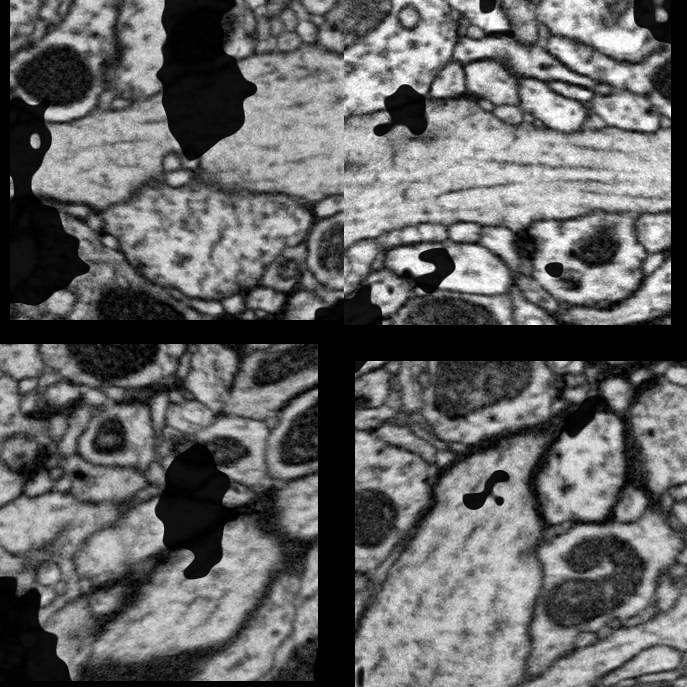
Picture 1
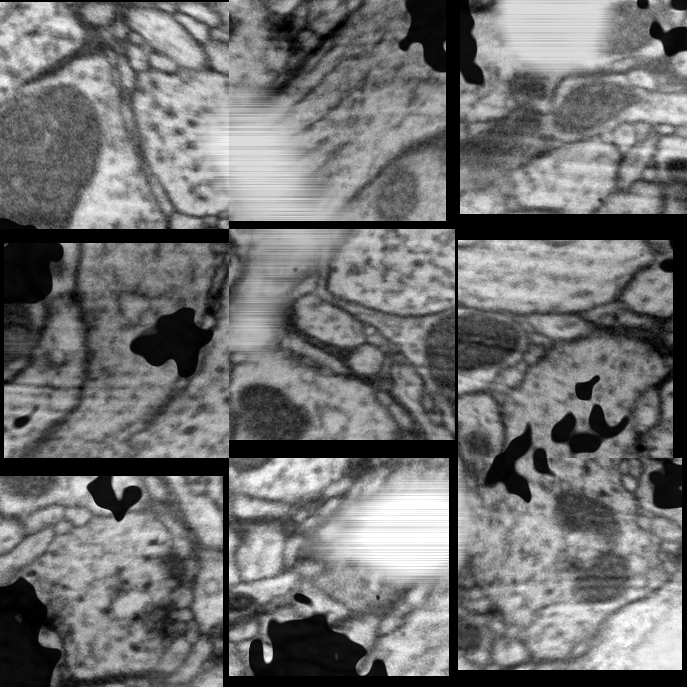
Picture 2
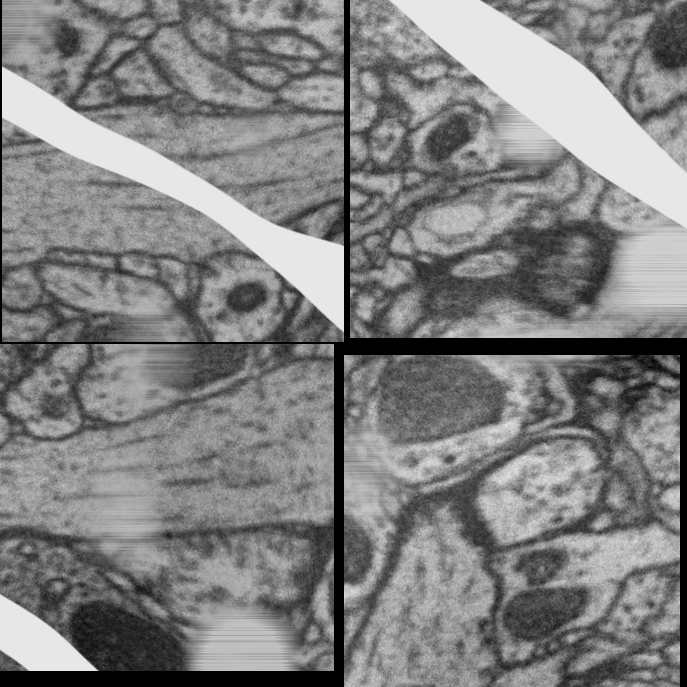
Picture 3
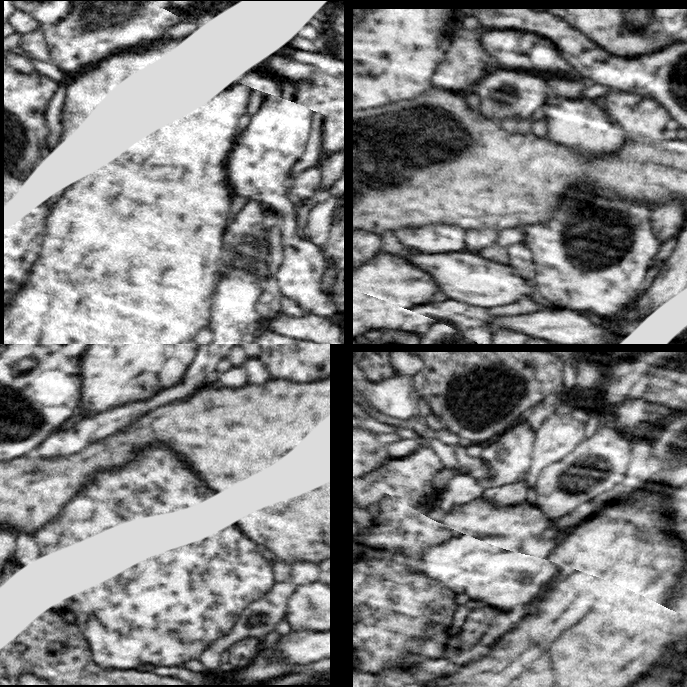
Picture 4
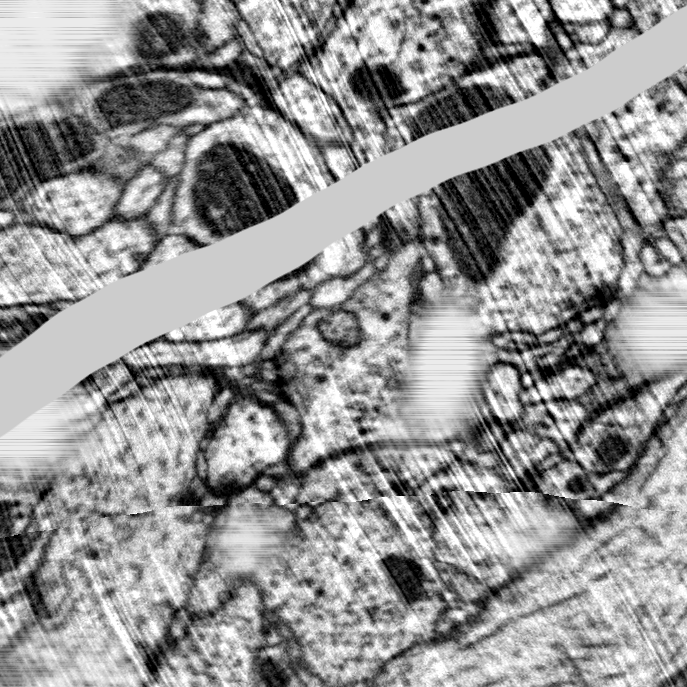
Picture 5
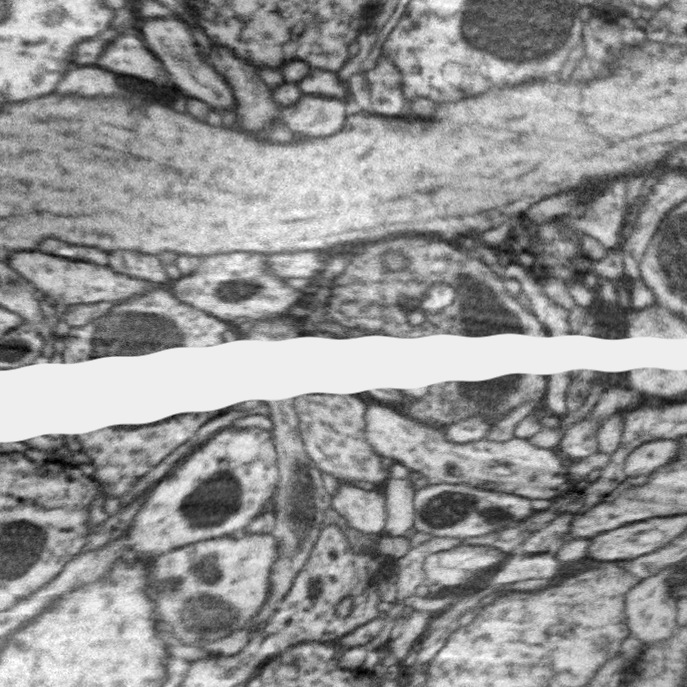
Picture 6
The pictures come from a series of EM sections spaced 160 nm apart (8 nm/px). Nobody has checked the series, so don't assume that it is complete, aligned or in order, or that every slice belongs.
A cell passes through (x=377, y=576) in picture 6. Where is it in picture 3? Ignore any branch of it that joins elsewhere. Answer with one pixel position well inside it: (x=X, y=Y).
(x=643, y=597)

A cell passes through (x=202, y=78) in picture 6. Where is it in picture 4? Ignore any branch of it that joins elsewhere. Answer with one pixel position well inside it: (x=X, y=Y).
(x=580, y=124)

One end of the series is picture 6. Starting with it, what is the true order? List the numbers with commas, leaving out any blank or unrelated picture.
6, 3, 1, 4, 5, 2

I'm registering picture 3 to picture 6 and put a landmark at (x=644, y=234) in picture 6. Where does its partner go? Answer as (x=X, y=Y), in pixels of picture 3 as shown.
(x=315, y=589)

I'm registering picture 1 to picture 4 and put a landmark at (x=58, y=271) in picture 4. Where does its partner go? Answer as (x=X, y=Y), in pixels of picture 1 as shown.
(x=387, y=624)

